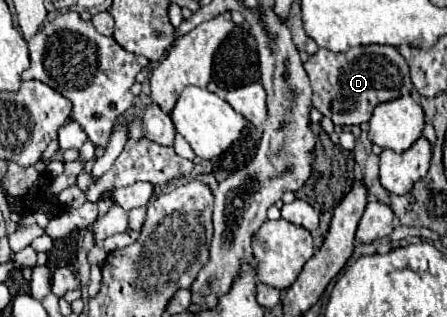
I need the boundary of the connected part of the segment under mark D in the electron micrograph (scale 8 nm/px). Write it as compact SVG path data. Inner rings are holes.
M356 46L340 54L320 48L308 58L304 70L312 84L312 108L336 126L362 126L370 122L378 104L414 94L408 62L392 46Z

